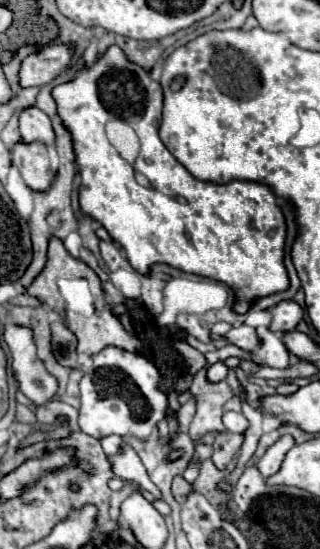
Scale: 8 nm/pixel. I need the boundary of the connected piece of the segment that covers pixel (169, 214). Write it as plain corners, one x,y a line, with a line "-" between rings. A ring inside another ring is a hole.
114,46
114,54
106,54
104,58
98,58
98,60
94,62
92,68
80,70
78,76
76,76
72,82
56,86
56,88
52,90
52,96
56,98
60,118
64,120
66,128
72,132
72,138
74,138
76,164
78,164
78,172
80,172
80,178
82,178
82,184
80,184
80,208
82,208
84,214
88,214
90,218
94,218
96,222
100,222
100,224
108,230
108,234
112,236
112,240
118,242
118,244
124,248
124,252
126,252
126,256
128,256
128,262
130,262
130,266
132,266
136,272
148,276
152,264
168,264
168,266
172,266
172,268
176,268
176,270
190,272
190,274
196,274
196,276
204,276
204,278
212,278
212,280
216,280
216,282
222,282
222,284
226,284
226,286
234,292
232,310
234,310
236,314
246,314
246,312
250,310
250,306
252,306
256,300
264,298
264,296
270,296
270,294
288,290
290,278
288,278
288,272
286,272
286,266
284,266
286,220
284,220
284,214
282,214
280,206
276,204
276,194
272,192
270,186
258,184
258,182
238,182
238,180
234,180
234,182
228,182
228,184
210,184
210,182
196,180
196,178
194,178
194,176
192,176
192,174
190,174
170,152
168,152
168,148
162,144
162,140
160,140
160,136
158,136
158,128
160,128
160,110
162,110
162,92
160,92
160,84
154,82
154,80
150,78
150,72
146,72
144,68
140,68
140,66
128,62
126,56
124,56
124,52
122,52
118,46
-
112,116
122,118
122,120
128,120
128,124
138,132
138,138
140,138
140,142
142,142
142,150
140,150
140,156
138,156
138,160
136,160
134,166
130,166
126,160
122,160
120,154
116,152
116,148
114,148
114,146
108,142
108,138
106,138
104,124
106,124
108,120
112,120
-
134,170
138,170
140,174
144,174
144,176
148,178
150,188
144,188
144,186
140,186
140,184
136,182

